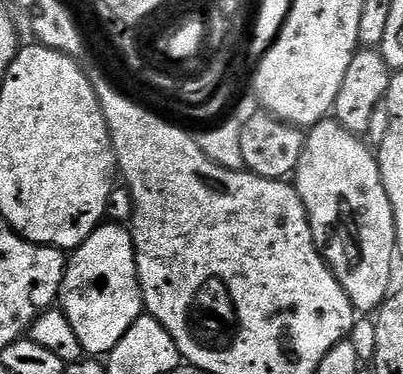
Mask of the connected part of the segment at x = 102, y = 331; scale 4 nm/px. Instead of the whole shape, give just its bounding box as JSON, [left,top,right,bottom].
[60,222,143,357]

